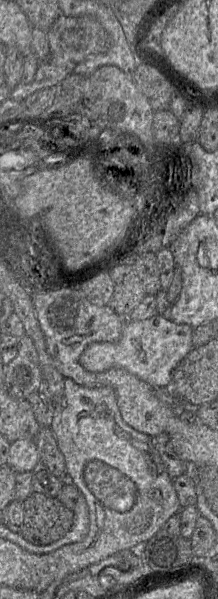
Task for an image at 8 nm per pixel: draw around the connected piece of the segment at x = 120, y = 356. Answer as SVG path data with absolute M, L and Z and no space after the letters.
M161 314L139 321L125 319L122 335L118 341L89 344L81 354L79 362L90 372L103 372L120 367L153 388L170 389L173 370L194 348L192 333L193 327L190 325L177 324Z

